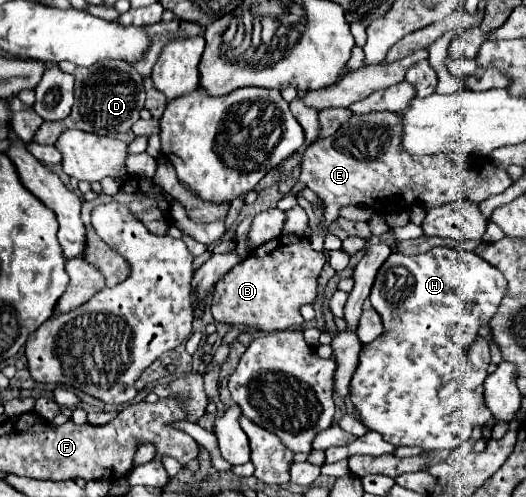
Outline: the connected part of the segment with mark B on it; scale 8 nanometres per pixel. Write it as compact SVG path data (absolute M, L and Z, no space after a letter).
M281 235L253 249L247 259L217 281L211 311L215 321L225 325L247 323L257 325L265 333L293 329L303 325L301 307L313 305L317 299L317 279L325 265L325 253L311 247L309 237Z

